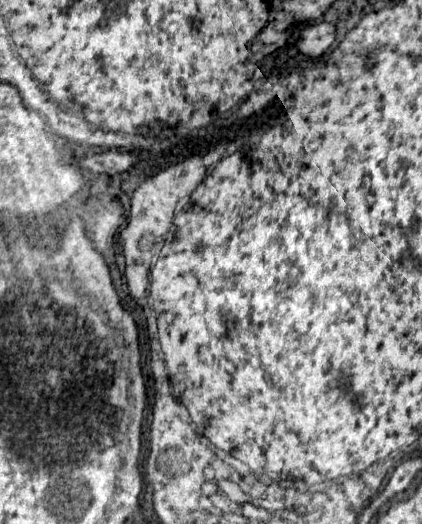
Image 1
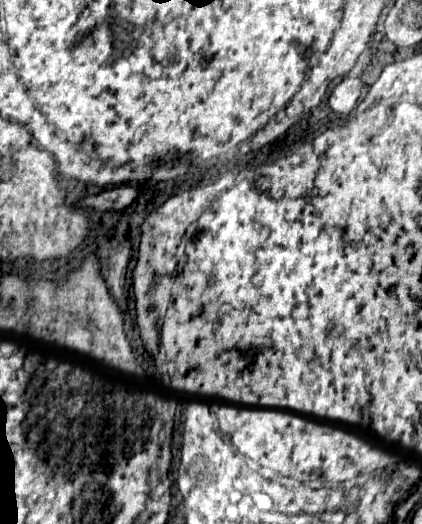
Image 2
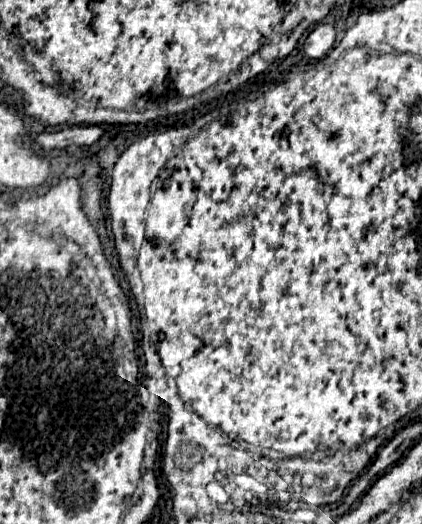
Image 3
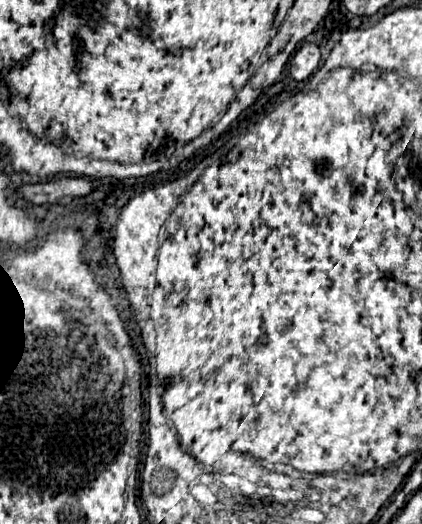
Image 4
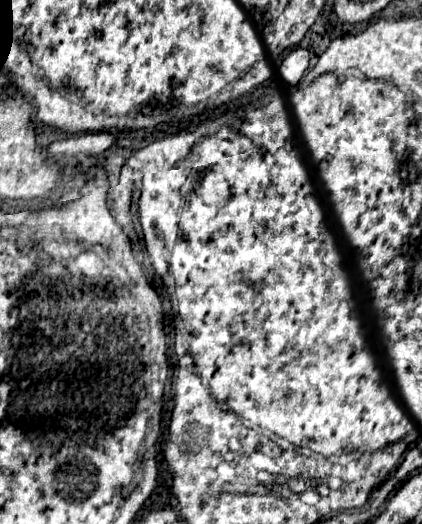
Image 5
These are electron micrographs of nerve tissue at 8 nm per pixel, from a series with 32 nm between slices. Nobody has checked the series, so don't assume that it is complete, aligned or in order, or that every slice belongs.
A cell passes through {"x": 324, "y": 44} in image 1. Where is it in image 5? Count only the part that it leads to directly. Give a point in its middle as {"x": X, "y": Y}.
{"x": 294, "y": 66}

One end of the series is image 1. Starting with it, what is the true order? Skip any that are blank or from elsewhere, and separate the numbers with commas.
1, 2, 5, 3, 4

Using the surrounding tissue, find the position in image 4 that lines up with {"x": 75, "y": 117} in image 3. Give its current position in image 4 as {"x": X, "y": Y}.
{"x": 67, "y": 170}

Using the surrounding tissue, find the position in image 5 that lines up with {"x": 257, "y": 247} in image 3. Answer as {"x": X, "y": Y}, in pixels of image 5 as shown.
{"x": 297, "y": 242}

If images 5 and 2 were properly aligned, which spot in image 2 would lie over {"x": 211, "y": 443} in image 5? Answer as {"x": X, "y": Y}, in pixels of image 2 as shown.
{"x": 219, "y": 480}

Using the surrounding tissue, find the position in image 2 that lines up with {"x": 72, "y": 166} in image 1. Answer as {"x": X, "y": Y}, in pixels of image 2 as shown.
{"x": 85, "y": 208}

